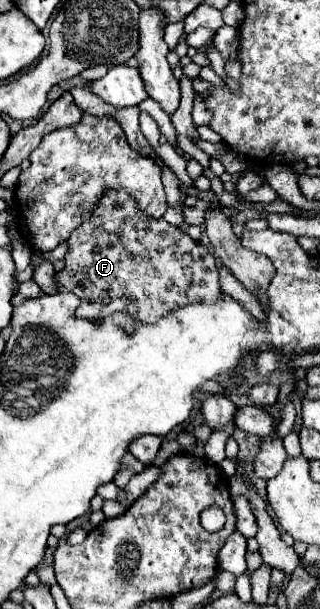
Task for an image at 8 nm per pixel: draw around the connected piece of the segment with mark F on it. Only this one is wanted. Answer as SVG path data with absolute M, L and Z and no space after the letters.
M107 191L99 205L93 209L93 217L75 229L69 237L69 251L65 255L65 269L57 273L57 283L61 289L71 289L81 297L79 317L85 319L105 319L115 311L125 311L139 321L157 321L165 309L173 305L187 305L189 301L217 301L221 295L215 255L203 243L193 241L187 233L177 231L165 219L145 217L133 197L123 191Z

